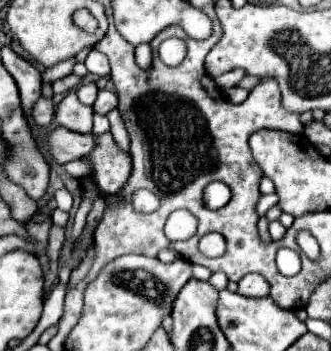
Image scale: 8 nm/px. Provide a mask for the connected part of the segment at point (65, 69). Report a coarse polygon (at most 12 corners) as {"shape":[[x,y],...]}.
{"shape":[[74,59],[64,61],[62,65],[46,71],[48,81],[72,73]]}

